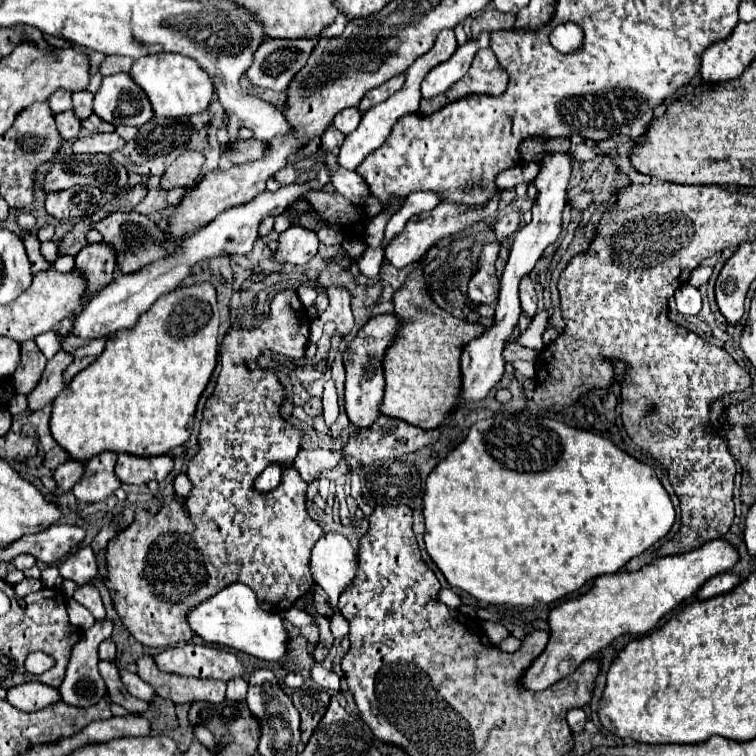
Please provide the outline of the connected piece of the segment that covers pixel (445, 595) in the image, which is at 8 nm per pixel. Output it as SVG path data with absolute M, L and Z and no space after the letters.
M442 588L438 594L438 600L456 610L462 603L460 596L451 588Z

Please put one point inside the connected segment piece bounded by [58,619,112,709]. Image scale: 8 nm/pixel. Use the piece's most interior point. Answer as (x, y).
(82, 686)

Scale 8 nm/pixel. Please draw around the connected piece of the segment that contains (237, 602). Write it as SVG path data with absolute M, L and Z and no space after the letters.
M232 583L208 601L200 603L188 613L188 623L206 643L226 645L264 661L280 661L288 653L288 629L284 627L282 617L264 611L256 599L256 593L244 583Z

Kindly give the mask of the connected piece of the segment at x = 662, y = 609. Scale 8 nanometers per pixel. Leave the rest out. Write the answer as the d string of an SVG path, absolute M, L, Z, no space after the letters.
M714 539L690 553L662 557L636 573L620 571L616 575L600 575L586 595L566 601L550 611L550 641L544 653L536 657L520 677L520 687L542 691L568 677L582 661L608 647L620 635L650 633L666 613L692 597L710 577L730 571L736 561L738 551L728 541Z

